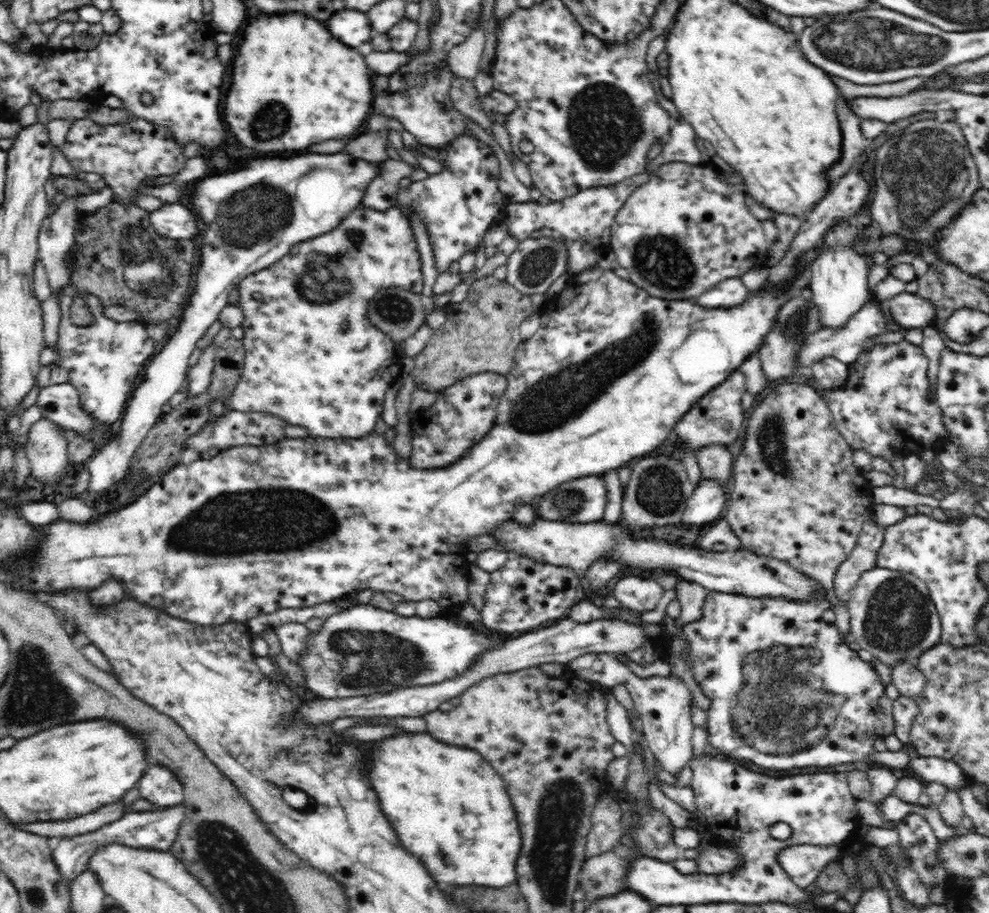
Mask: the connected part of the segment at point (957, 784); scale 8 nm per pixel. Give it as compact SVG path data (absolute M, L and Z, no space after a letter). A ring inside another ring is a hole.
M912 755L910 767L928 784L945 786L949 791L960 790L962 786L972 784L961 767L942 758L920 757Z

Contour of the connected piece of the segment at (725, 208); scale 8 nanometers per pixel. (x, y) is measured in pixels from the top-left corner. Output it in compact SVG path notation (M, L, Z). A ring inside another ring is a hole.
M666 162L650 174L646 184L630 193L611 226L608 247L614 252L618 265L628 271L630 283L637 288L658 299L690 300L724 280L741 278L752 268L764 265L769 245L762 220L756 219L746 205L742 185L728 183L722 175L716 174L712 165Z

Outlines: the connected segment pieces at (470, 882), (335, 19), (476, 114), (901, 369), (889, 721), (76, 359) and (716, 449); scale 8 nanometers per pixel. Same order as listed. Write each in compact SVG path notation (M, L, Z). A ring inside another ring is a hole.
M404 732L373 742L367 770L397 842L420 859L438 884L503 888L518 883L516 858L522 835L517 815L502 778L480 753L436 741L428 732Z
M359 10L337 12L326 22L326 28L336 40L352 48L370 42L375 35L367 13Z
M454 77L449 88L449 97L454 106L466 117L477 122L485 131L491 134L493 119L489 117L477 101L478 91L474 82L468 78Z
M904 339L899 344L876 345L867 353L862 348L858 358L852 364L848 364L848 378L844 386L838 386L832 390L824 390L819 386L815 389L830 408L838 431L842 433L852 450L864 449L872 457L883 456L887 460L894 454L904 459L905 456L915 453L925 462L925 476L936 477L938 470L941 469L937 455L948 441L948 434L942 422L943 414L938 407L936 396L931 399L928 394L927 370L928 357L924 351Z
M709 591L706 595L702 616L694 622L682 625L682 634L672 634L670 638L658 634L655 643L660 653L668 656L680 654L691 668L697 684L702 689L704 696L710 698L710 707L706 708L706 732L708 743L716 750L719 756L733 761L744 760L752 762L756 766L768 768L768 770L792 770L792 768L826 768L826 766L838 766L839 764L854 763L866 760L876 751L873 748L876 740L884 740L885 737L895 734L893 721L893 701L886 696L885 687L880 681L876 669L872 663L860 659L858 653L843 642L841 634L834 623L834 610L827 599L812 599L811 601L790 600L786 597L749 597L738 593L725 593Z
M70 284L60 293L60 327L56 348L61 364L69 374L69 383L79 392L80 405L92 418L105 426L120 422L125 407L136 388L134 380L150 356L156 352L156 341L150 337L150 329L140 320L116 323L103 315L102 303L93 295L86 295L86 306L94 316L94 322L86 327L75 326L70 319L70 307L77 289Z
M708 444L696 452L701 470L701 478L717 480L726 488L730 485L733 472L734 456L721 444Z

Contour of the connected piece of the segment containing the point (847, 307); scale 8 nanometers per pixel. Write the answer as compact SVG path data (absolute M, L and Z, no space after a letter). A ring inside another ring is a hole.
M840 220L834 224L817 246L822 245L820 254L813 264L808 266L809 288L812 290L812 300L818 307L822 328L838 331L843 328L868 302L874 298L869 291L869 266L864 254L858 254L853 244L858 240L856 228L849 220Z

